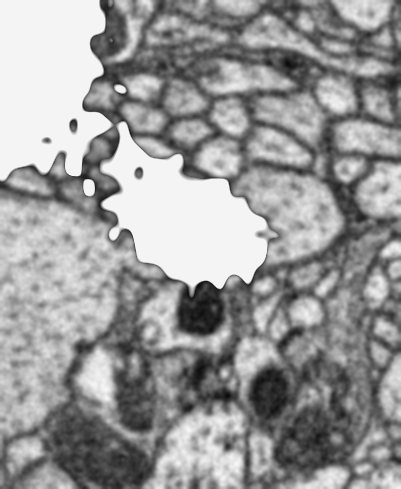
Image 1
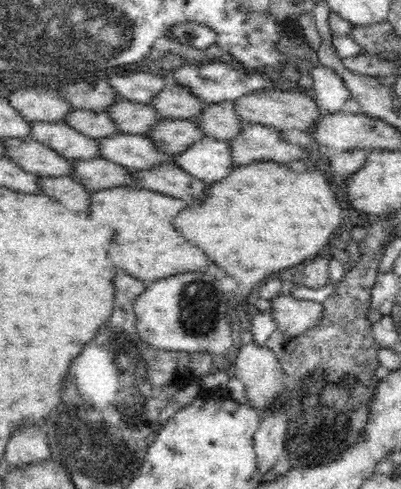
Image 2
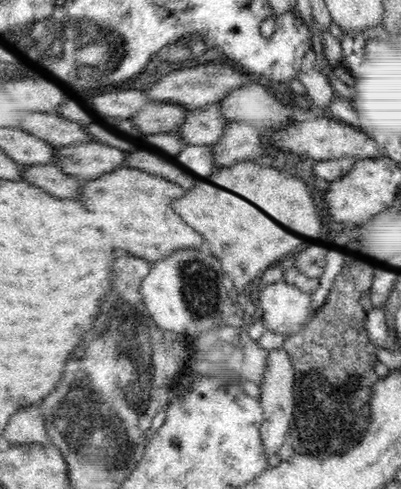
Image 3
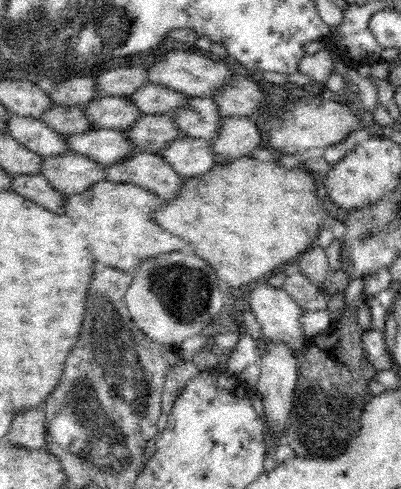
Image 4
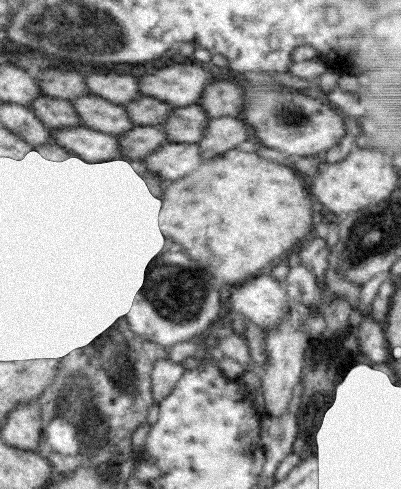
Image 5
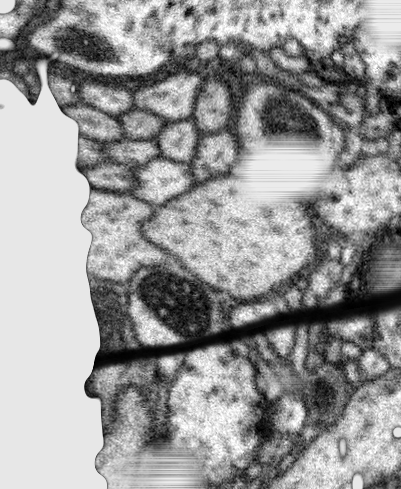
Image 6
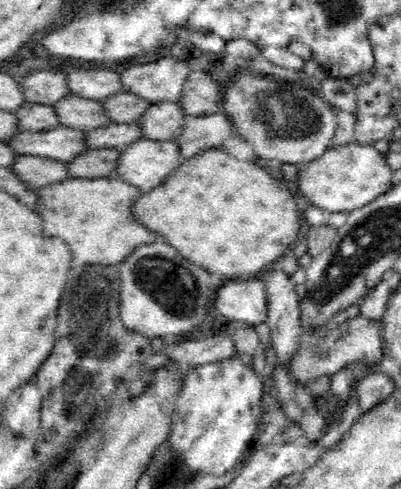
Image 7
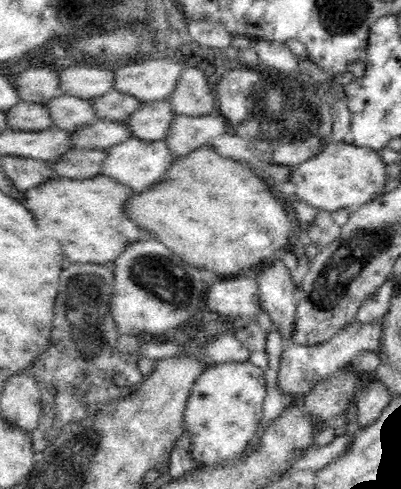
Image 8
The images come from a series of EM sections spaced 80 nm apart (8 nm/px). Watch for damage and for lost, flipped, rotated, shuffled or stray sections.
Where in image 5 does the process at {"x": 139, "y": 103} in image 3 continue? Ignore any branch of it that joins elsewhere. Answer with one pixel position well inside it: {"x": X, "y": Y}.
{"x": 118, "y": 90}

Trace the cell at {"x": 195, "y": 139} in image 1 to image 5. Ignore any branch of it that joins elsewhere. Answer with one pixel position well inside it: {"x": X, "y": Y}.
{"x": 141, "y": 141}

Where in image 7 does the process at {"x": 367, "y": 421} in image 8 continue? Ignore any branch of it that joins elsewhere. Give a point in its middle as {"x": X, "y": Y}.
{"x": 375, "y": 387}

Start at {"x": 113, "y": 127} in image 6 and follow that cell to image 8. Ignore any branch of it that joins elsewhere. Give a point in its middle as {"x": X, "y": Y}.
{"x": 70, "y": 114}

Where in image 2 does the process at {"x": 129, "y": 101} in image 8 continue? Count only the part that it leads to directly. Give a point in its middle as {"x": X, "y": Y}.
{"x": 176, "y": 102}

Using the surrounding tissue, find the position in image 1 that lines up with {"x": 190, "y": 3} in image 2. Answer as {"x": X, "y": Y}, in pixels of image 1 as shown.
{"x": 182, "y": 1}

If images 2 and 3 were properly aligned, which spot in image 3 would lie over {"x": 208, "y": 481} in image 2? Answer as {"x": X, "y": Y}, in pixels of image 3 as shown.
{"x": 209, "y": 471}

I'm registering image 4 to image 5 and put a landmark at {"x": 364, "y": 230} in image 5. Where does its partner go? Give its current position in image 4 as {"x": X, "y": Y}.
{"x": 366, "y": 226}

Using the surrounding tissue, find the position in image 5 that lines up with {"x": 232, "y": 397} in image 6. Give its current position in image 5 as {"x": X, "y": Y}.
{"x": 225, "y": 417}

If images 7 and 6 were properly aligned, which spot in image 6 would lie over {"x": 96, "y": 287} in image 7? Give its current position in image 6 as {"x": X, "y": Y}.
{"x": 101, "y": 303}

